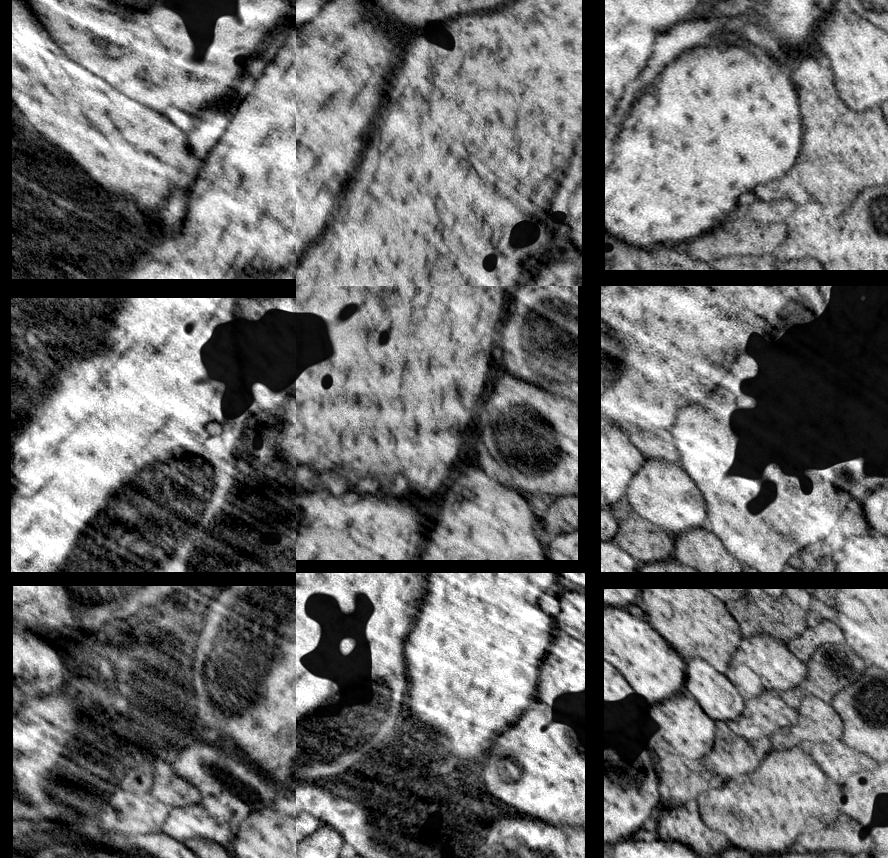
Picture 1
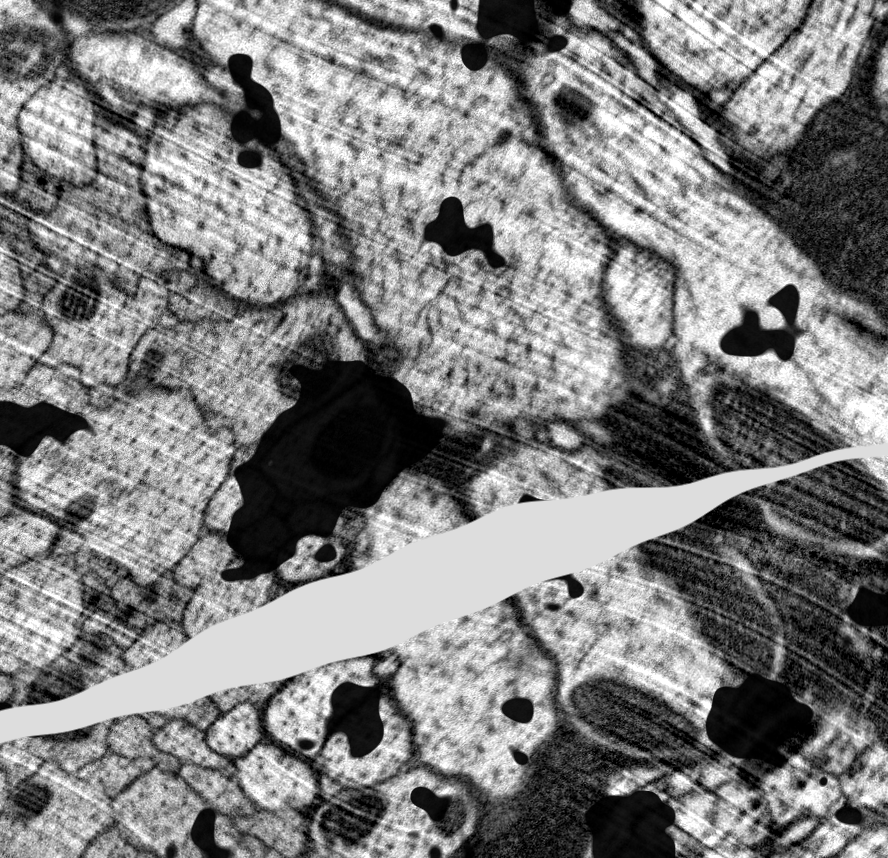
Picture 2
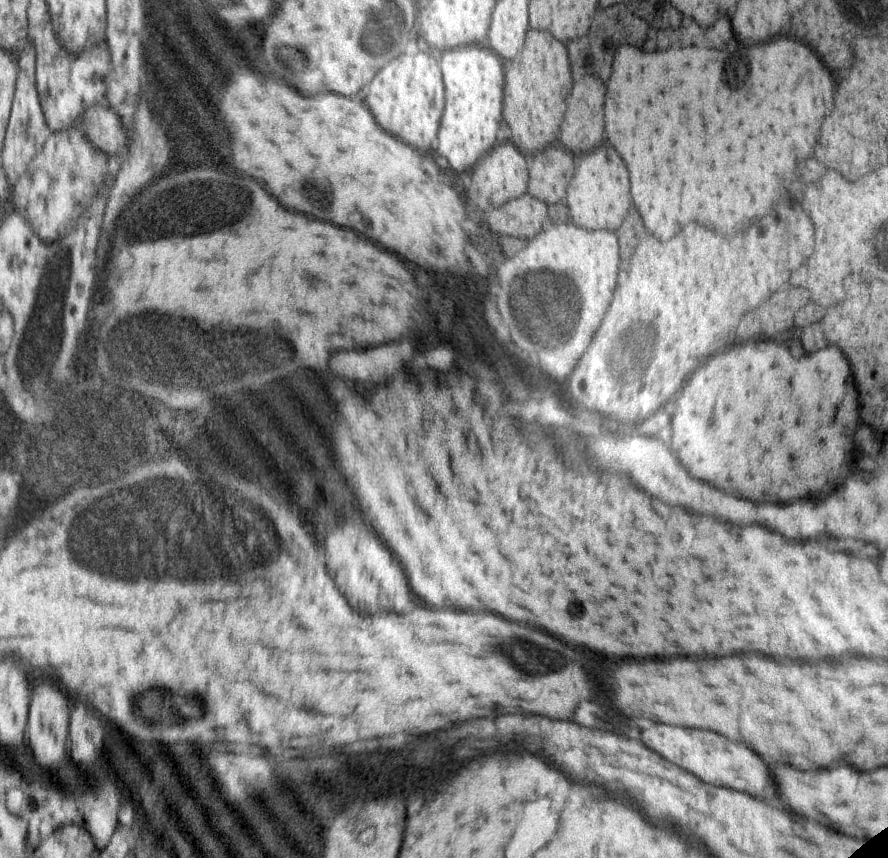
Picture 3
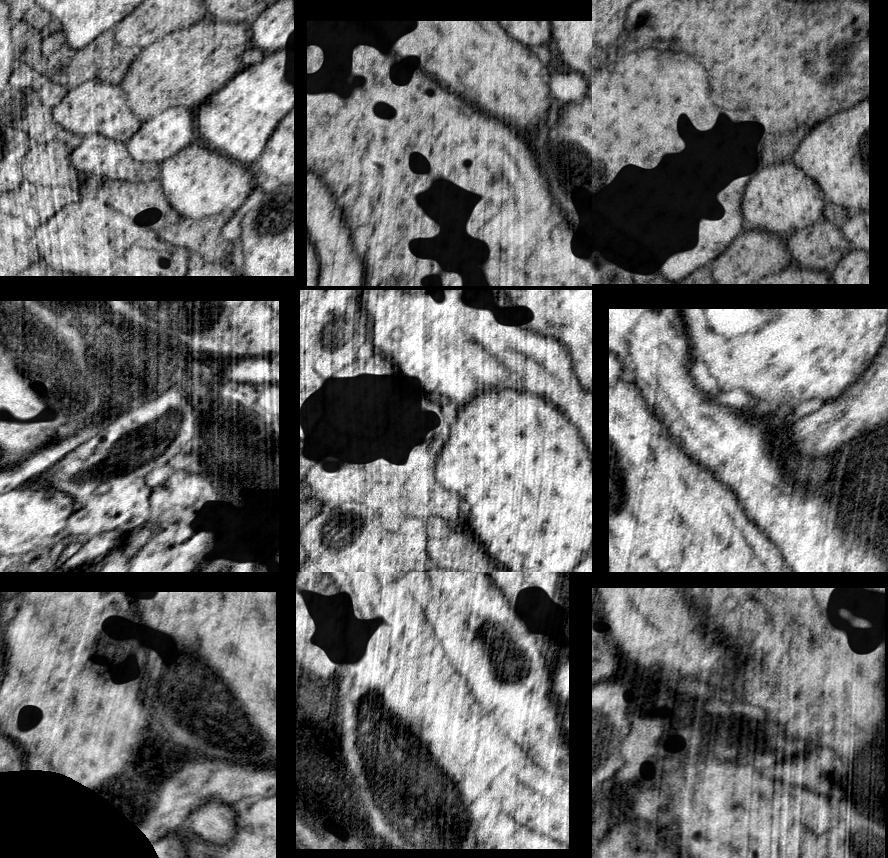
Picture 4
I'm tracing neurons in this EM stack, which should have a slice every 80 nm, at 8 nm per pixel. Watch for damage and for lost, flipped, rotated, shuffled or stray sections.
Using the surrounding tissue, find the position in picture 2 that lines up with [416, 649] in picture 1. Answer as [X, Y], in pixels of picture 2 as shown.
[542, 672]

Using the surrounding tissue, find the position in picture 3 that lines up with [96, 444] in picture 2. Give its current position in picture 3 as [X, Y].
[773, 133]

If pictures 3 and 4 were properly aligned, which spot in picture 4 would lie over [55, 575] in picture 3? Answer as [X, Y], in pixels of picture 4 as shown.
[493, 823]

